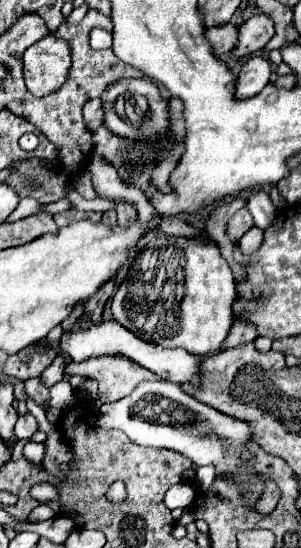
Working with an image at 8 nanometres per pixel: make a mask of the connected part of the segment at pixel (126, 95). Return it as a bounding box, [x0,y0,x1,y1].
[101,79,169,139]

